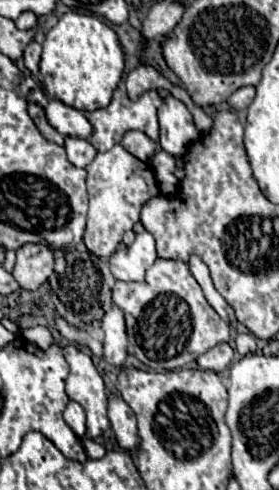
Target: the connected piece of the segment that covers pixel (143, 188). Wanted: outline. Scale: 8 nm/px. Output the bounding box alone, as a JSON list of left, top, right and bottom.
[83,145,159,257]

